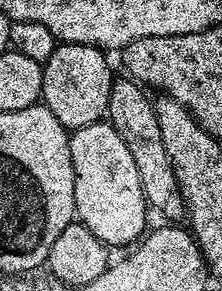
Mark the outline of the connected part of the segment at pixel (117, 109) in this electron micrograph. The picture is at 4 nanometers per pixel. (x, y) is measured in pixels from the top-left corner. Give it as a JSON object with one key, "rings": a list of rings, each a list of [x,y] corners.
{"rings":[[[116,78],[112,81],[107,123],[112,124],[114,130],[122,134],[122,142],[130,146],[130,155],[134,157],[134,166],[138,166],[138,178],[142,178],[142,194],[149,209],[153,213],[161,212],[168,219],[165,221],[183,221],[186,216],[186,205],[178,182],[174,178],[174,166],[170,166],[170,158],[166,158],[166,150],[162,146],[162,130],[154,114],[153,97],[135,80],[123,79]]]}

